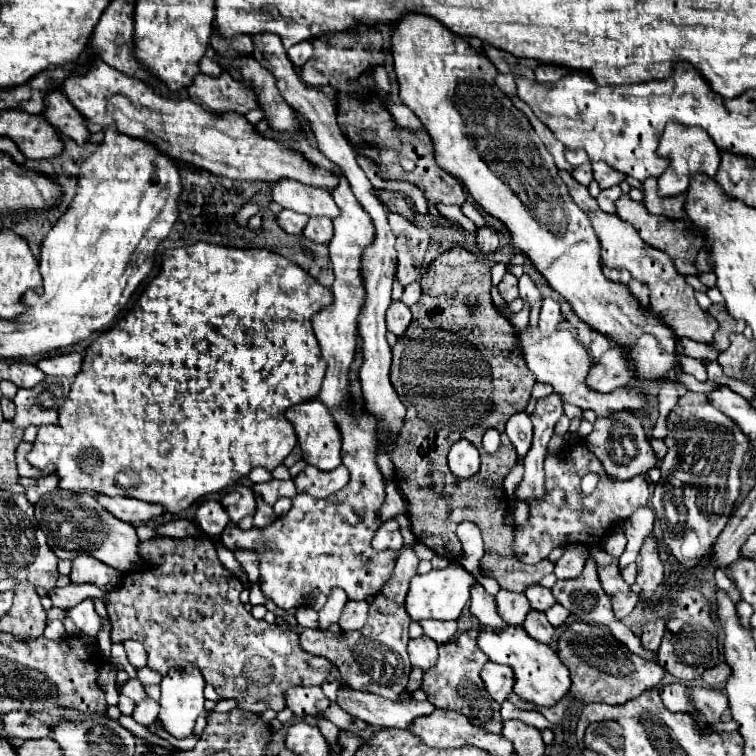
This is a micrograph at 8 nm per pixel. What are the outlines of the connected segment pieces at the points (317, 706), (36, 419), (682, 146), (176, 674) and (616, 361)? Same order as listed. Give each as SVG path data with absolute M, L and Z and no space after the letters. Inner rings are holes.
M291 687L287 691L287 707L297 715L297 717L327 717L331 723L335 723L339 729L351 727L351 717L339 709L337 703L331 703L321 687Z
M45 377L33 389L17 389L13 397L15 403L15 427L29 425L51 425L57 421L57 409L69 395L69 379L67 377Z
M669 123L665 127L665 133L661 135L657 151L659 151L661 157L667 157L671 161L669 169L659 177L659 195L661 197L675 197L675 195L685 193L691 177L697 175L697 173L703 173L703 175L713 179L717 169L719 169L719 161L721 161L719 149L715 147L711 137L707 137L707 133L703 129L683 127L683 125L677 125L677 123Z
M195 667L187 671L171 671L163 677L159 723L175 739L189 737L193 733L195 719L205 711L203 687L205 681Z
M611 347L607 353L601 355L601 359L591 367L591 373L587 375L589 389L611 393L629 383L631 365L623 353L625 351L621 347Z

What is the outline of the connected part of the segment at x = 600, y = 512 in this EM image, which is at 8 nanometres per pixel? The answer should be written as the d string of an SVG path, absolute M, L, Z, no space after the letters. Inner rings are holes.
M569 443L559 453L547 453L545 457L545 495L541 499L527 501L529 505L529 521L525 525L515 527L515 557L525 561L527 565L535 565L549 557L555 547L581 543L589 549L589 557L595 561L599 569L599 581L603 591L609 595L613 611L619 619L627 617L639 603L639 595L631 591L631 587L623 581L619 573L619 559L603 553L599 549L599 541L611 533L611 529L625 521L637 507L647 505L649 501L649 479L633 477L629 481L615 481L603 473L603 465L597 457L587 449L585 443ZM587 473L597 473L599 483L593 493L581 491L581 479Z

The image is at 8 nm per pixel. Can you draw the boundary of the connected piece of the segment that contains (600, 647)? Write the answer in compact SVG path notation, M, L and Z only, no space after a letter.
M577 621L571 627L565 627L559 633L557 649L559 649L561 661L571 671L573 685L563 701L541 711L553 725L561 723L565 709L573 701L579 701L579 703L599 701L607 705L623 705L631 697L639 697L641 693L657 687L661 679L665 677L665 671L657 663L631 653L625 645L621 645L615 637L611 637L609 631L603 631L597 625L587 625L587 623Z

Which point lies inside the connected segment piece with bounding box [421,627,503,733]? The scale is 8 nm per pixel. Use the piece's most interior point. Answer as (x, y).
(453, 682)

